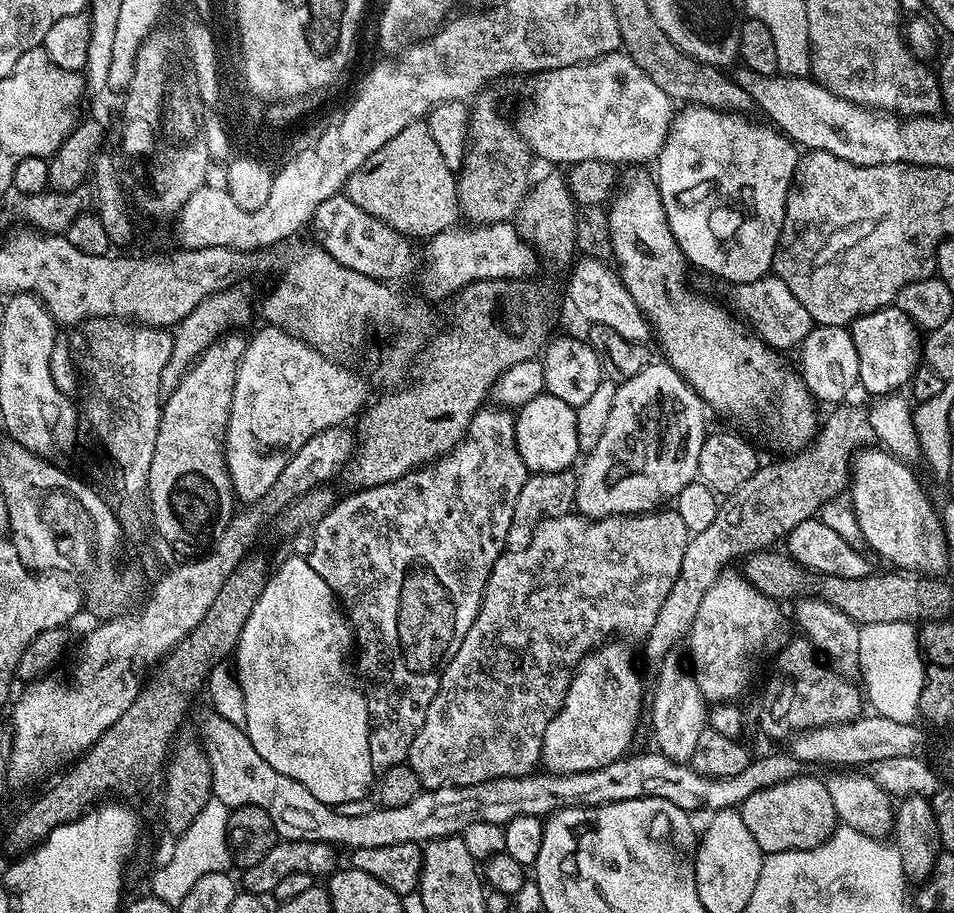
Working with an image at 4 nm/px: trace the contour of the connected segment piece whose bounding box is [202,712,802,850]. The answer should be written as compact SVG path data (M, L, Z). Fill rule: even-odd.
M214 713L209 715L206 723L202 726L204 752L210 758L211 784L213 799L222 802L230 810L241 808L244 805L256 805L266 810L273 816L278 816L284 810L292 811L292 818L280 829L280 834L286 840L302 840L312 842L329 842L331 845L346 846L347 849L365 849L371 846L392 846L403 842L414 842L419 844L428 843L429 840L436 840L439 837L461 835L468 826L475 822L494 823L506 825L516 817L547 817L560 808L572 806L598 806L632 799L644 799L644 797L662 798L672 802L674 806L687 812L706 806L709 811L715 812L722 809L733 809L742 804L751 794L758 790L769 788L772 785L780 785L784 781L792 780L801 775L802 762L790 752L774 752L762 758L751 759L741 773L732 776L718 776L710 778L704 776L694 769L691 765L683 761L675 761L666 758L659 751L651 750L644 754L628 754L612 763L608 763L598 770L569 772L569 773L549 773L532 772L526 776L515 776L514 778L500 778L487 780L484 783L471 784L468 787L444 787L422 790L414 798L413 802L408 802L405 806L381 808L375 807L370 813L362 816L346 816L334 809L331 805L315 798L314 794L307 790L300 782L295 782L292 778L287 778L284 774L278 774L274 766L268 762L254 749L254 744L243 727L234 724L224 717Z

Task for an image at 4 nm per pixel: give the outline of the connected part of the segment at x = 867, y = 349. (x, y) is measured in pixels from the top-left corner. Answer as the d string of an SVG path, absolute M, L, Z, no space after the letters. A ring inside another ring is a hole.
M889 306L879 308L865 316L859 316L853 320L850 325L850 331L854 342L854 347L858 352L858 380L859 387L865 388L872 398L885 397L889 394L900 390L904 384L907 385L911 381L917 368L922 364L922 332L916 327L907 314L898 307Z

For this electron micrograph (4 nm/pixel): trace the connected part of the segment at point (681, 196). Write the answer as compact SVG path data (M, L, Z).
M684 106L675 113L675 121L671 127L671 132L665 138L664 145L661 148L658 159L654 164L654 179L660 188L660 197L662 206L666 210L666 218L678 246L682 250L685 260L693 269L701 268L704 272L709 272L712 276L721 276L722 279L728 280L732 284L749 284L755 280L763 280L769 275L772 267L772 259L776 253L776 248L772 244L772 196L760 192L758 186L772 184L766 174L766 166L776 166L776 164L796 164L798 159L797 145L793 144L783 132L767 123L755 124L752 118L739 112L719 112L713 108L702 108L699 106Z

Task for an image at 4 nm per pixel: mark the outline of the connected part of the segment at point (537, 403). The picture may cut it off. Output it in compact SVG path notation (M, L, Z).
M541 394L520 406L514 419L518 454L522 454L522 462L529 473L566 471L575 465L576 456L578 460L581 455L575 426L576 409L562 402L562 398Z

